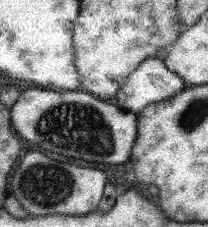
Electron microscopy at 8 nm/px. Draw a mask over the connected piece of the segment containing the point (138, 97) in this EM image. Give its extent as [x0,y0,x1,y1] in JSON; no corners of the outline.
[115,58,187,113]

